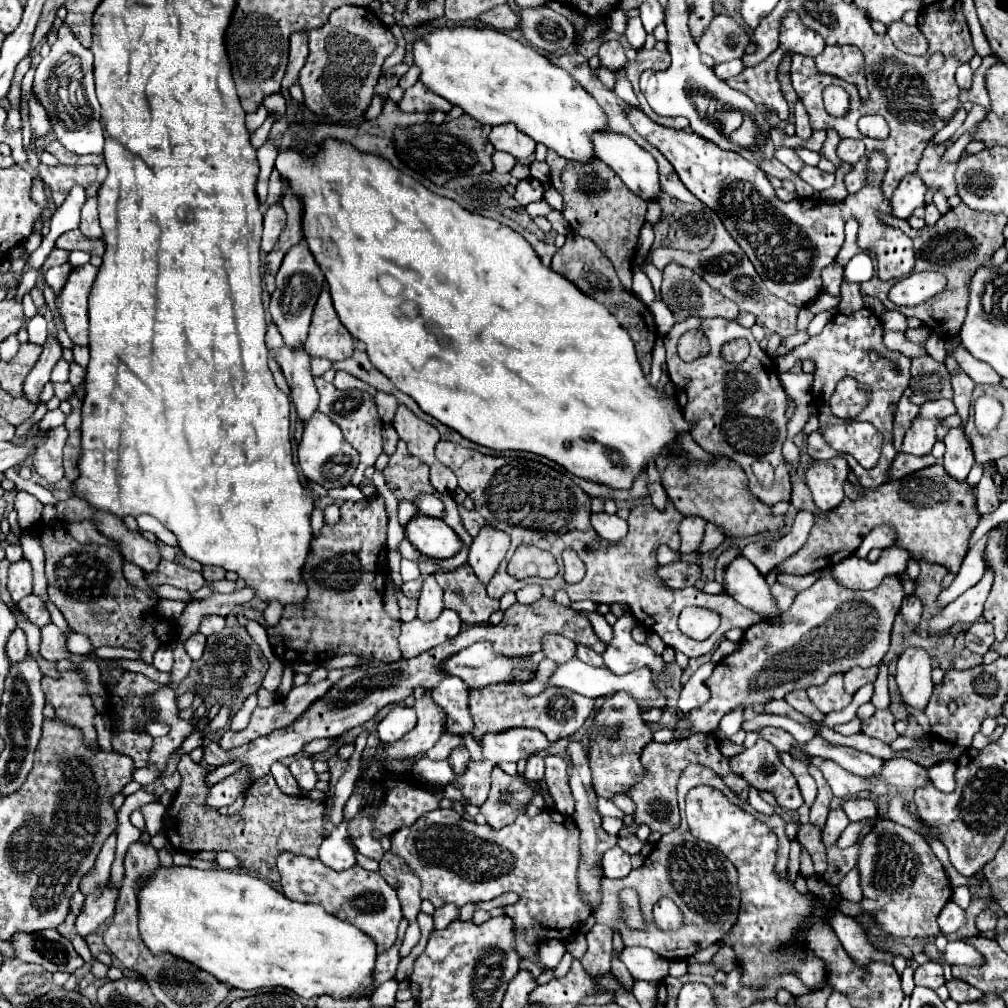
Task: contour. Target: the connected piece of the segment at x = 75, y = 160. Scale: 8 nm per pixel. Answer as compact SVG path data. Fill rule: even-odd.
M58 140L50 142L46 146L46 150L50 154L54 154L58 158L58 162L62 162L62 164L96 164L96 166L102 164L102 156L78 156L78 154L72 154Z

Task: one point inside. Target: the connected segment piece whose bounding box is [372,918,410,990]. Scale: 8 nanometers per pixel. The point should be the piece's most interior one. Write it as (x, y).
(387, 962)

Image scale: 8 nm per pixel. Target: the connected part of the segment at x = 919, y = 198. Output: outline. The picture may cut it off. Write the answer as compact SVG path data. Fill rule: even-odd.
M914 172L914 174L908 174L896 188L890 204L892 204L892 216L896 218L910 218L914 208L918 206L924 206L924 194L926 194L926 184L924 180Z

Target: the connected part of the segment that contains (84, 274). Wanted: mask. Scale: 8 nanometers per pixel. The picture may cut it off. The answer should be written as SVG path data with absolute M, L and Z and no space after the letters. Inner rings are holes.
M84 264L74 268L66 286L60 292L60 310L66 324L66 332L74 344L88 344L88 292L94 284L98 268Z

